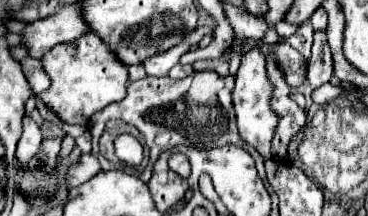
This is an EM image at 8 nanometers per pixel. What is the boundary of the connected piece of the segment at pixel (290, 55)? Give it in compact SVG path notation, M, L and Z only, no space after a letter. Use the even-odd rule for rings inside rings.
M288 43L264 47L264 53L270 51L270 49L278 57L280 69L284 71L284 77L286 77L288 85L290 87L300 87L304 83L304 79L306 79L306 59L294 47L290 47Z

